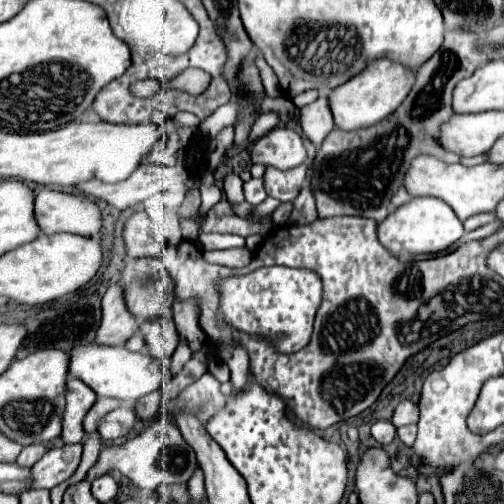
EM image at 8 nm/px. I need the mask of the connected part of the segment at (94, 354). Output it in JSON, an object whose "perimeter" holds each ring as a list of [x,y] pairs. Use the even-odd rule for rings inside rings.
{"perimeter":[[[86,344],[76,346],[68,352],[68,376],[74,376],[88,384],[98,396],[122,398],[126,404],[134,404],[138,398],[154,392],[166,382],[166,372],[162,364],[146,352],[130,352],[124,346],[102,346],[102,344]]]}

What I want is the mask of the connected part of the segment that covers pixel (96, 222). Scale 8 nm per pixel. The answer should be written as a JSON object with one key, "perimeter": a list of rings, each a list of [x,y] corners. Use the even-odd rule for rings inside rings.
{"perimeter":[[[42,188],[34,200],[34,218],[40,234],[78,234],[98,236],[100,232],[100,210],[96,202],[82,194],[62,194]]]}

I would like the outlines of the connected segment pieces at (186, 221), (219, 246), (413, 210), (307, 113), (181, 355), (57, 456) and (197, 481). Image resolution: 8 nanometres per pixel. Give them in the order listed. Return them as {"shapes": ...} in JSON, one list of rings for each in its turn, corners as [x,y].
{"shapes":[[[[180,216],[180,232],[186,240],[196,240],[198,238],[198,226],[192,218],[184,218]]],[[[202,234],[198,238],[198,246],[204,250],[226,250],[226,248],[240,248],[244,246],[244,238],[236,234]]],[[[412,198],[408,204],[396,208],[384,222],[378,224],[378,238],[392,254],[406,250],[410,254],[436,254],[448,250],[464,234],[462,222],[454,210],[438,198]]],[[[320,96],[316,102],[300,108],[300,126],[302,132],[318,146],[320,140],[328,134],[328,130],[334,128],[334,120],[328,108],[328,100]]],[[[180,338],[180,344],[178,344],[178,348],[176,348],[174,356],[172,356],[172,366],[170,366],[172,376],[176,376],[180,372],[180,368],[190,360],[190,356],[192,356],[192,350],[188,348],[188,342],[184,338]]],[[[64,444],[60,448],[48,450],[32,468],[30,468],[30,490],[34,488],[54,488],[60,482],[68,480],[82,456],[82,444]]],[[[196,468],[196,472],[192,474],[192,480],[188,482],[188,486],[190,486],[190,494],[192,494],[192,498],[194,498],[194,502],[198,502],[202,496],[204,496],[204,476],[202,476],[202,470],[200,468]]]]}

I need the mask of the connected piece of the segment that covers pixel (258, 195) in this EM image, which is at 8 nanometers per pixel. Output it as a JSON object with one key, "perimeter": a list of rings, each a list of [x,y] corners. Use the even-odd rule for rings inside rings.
{"perimeter":[[[252,178],[252,180],[248,180],[248,182],[244,182],[244,200],[248,202],[248,204],[252,204],[252,206],[256,206],[256,204],[260,204],[264,198],[266,198],[266,190],[264,190],[264,186],[262,186],[264,182],[258,178]]]}

